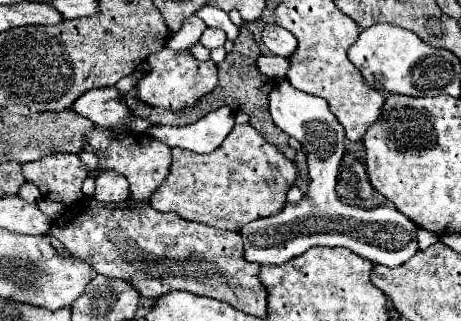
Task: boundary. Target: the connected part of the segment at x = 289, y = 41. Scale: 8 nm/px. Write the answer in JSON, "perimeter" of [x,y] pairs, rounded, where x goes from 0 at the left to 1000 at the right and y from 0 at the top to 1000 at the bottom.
{"perimeter":[[[579,75],[575,81],[575,143],[605,174],[627,181],[636,168],[636,156],[644,156],[644,118],[636,106],[627,106],[618,87],[610,81],[592,81]]]}

